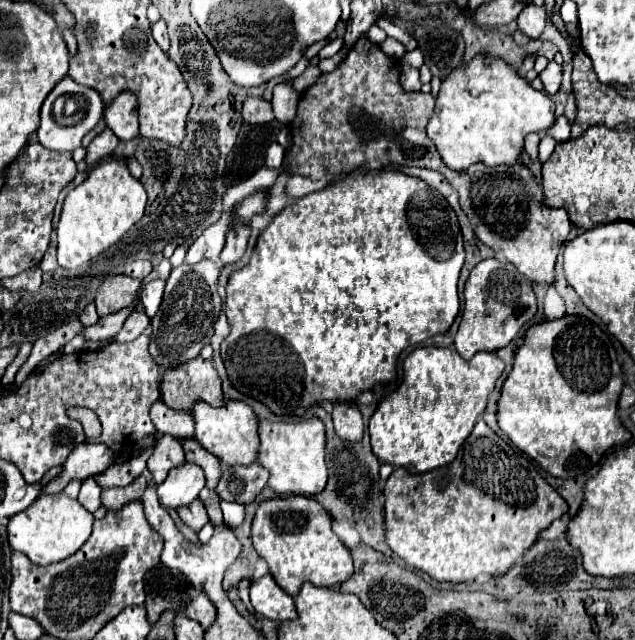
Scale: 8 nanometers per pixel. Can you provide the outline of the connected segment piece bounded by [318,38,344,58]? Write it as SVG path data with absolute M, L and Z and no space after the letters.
M336 38L336 40L330 40L322 50L320 50L320 58L328 58L328 56L334 56L340 48L344 46L344 38Z

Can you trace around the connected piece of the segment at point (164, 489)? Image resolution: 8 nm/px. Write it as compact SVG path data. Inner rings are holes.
M184 462L170 470L166 480L158 486L158 500L164 508L180 508L194 502L200 490L206 486L206 478L200 466Z

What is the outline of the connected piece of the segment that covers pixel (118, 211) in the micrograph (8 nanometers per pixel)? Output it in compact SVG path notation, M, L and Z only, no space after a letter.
M118 158L114 160L104 160L98 166L94 166L88 172L88 178L74 186L68 196L64 198L62 212L60 212L60 222L58 222L58 264L62 268L78 268L80 264L96 258L110 246L114 246L142 216L146 210L146 190L140 180L136 180L126 164Z

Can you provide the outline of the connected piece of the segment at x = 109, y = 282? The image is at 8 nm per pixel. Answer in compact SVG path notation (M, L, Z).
M124 274L106 278L94 296L98 316L106 316L128 306L136 298L138 288L140 288L140 280Z

